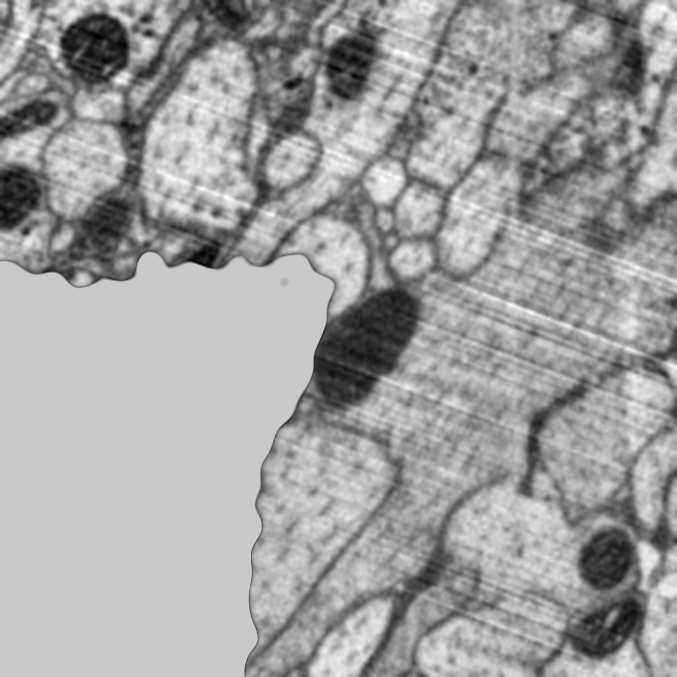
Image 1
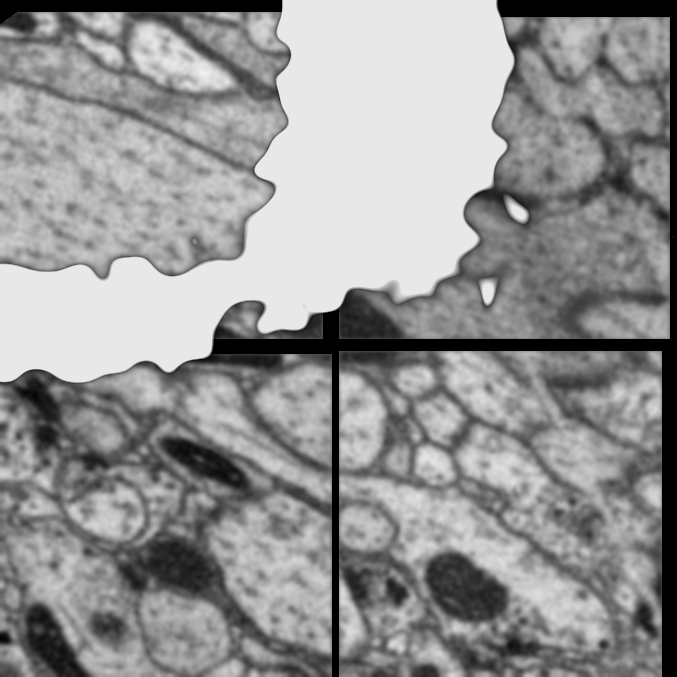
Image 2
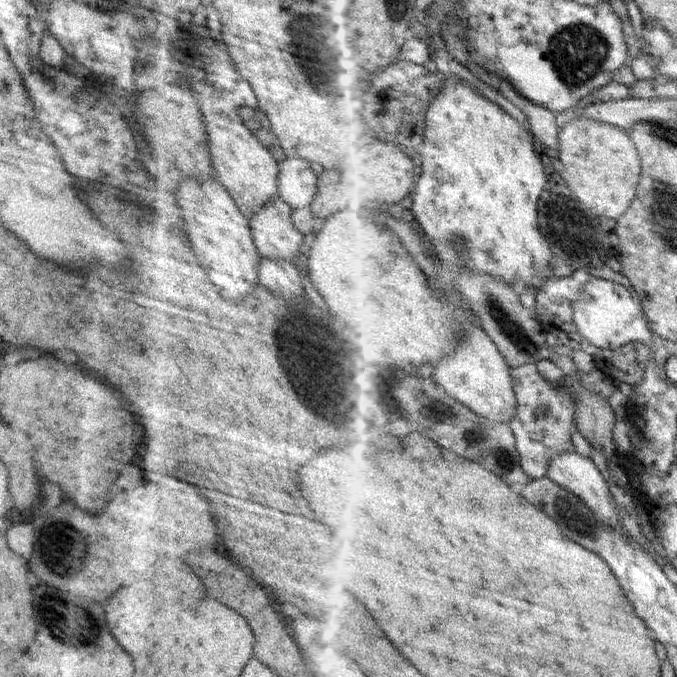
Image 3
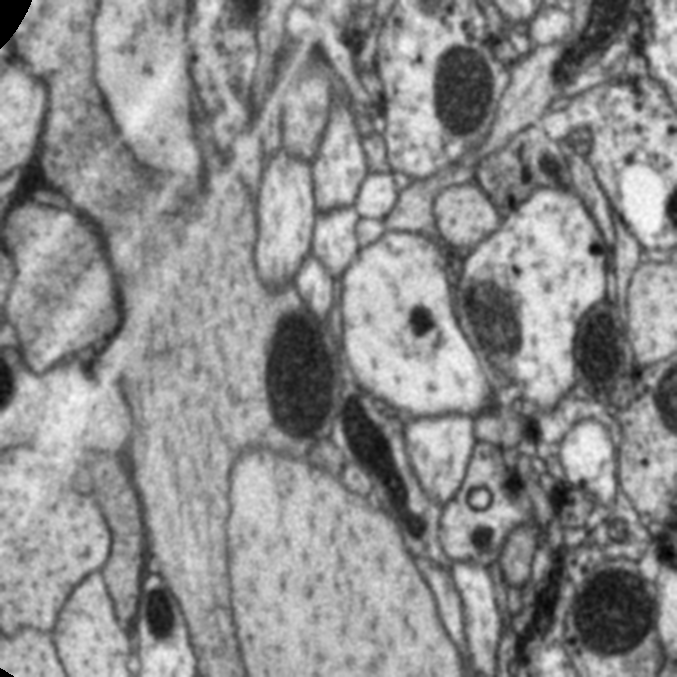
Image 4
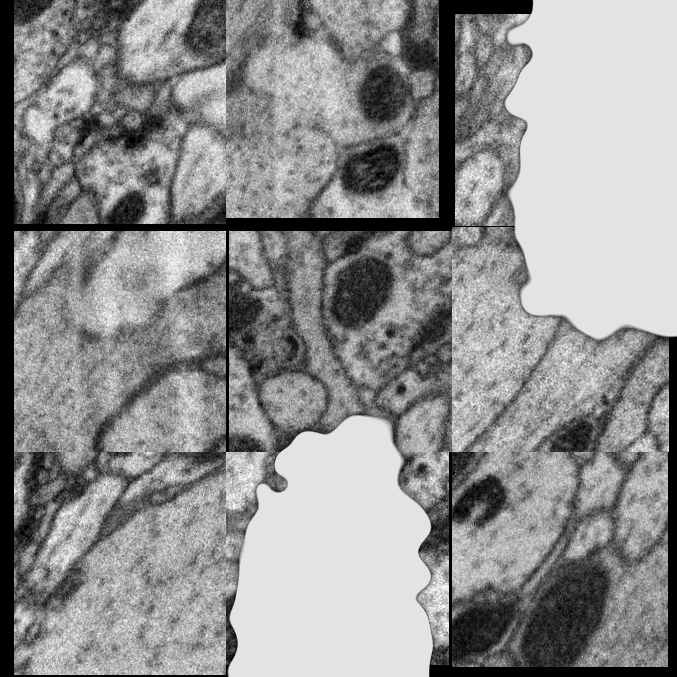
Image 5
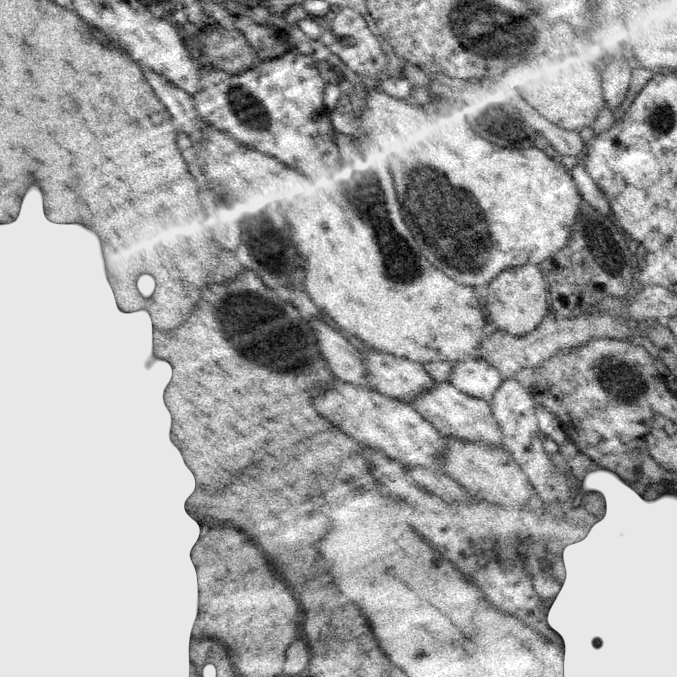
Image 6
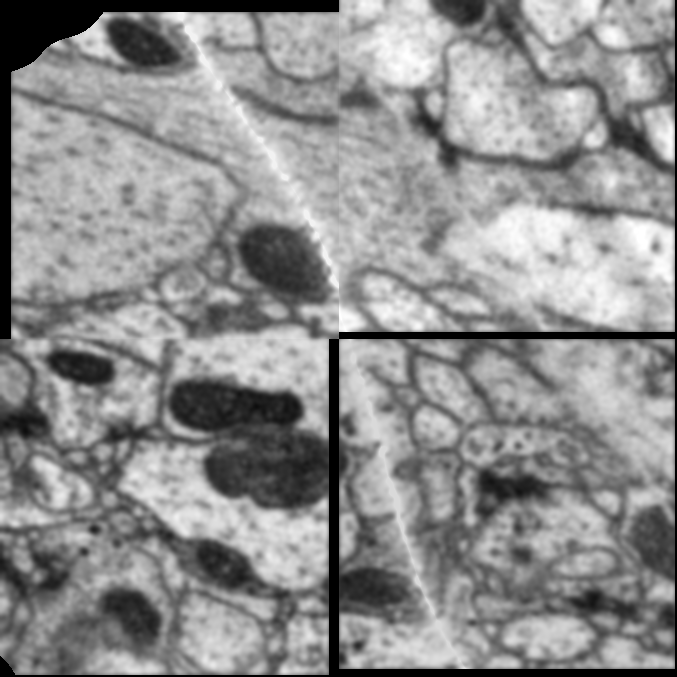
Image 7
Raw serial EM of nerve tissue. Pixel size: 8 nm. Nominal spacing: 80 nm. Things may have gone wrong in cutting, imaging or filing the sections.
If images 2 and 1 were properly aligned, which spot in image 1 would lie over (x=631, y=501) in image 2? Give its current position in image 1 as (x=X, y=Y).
(x=541, y=61)

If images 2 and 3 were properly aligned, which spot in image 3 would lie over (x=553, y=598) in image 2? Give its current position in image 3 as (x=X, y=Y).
(x=249, y=3)

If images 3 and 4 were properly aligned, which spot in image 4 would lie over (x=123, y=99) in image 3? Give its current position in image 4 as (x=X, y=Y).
(x=269, y=30)

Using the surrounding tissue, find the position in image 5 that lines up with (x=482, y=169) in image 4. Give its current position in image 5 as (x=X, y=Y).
(x=302, y=350)

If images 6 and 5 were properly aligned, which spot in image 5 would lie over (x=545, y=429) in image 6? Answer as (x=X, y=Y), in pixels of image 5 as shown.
(x=419, y=363)

